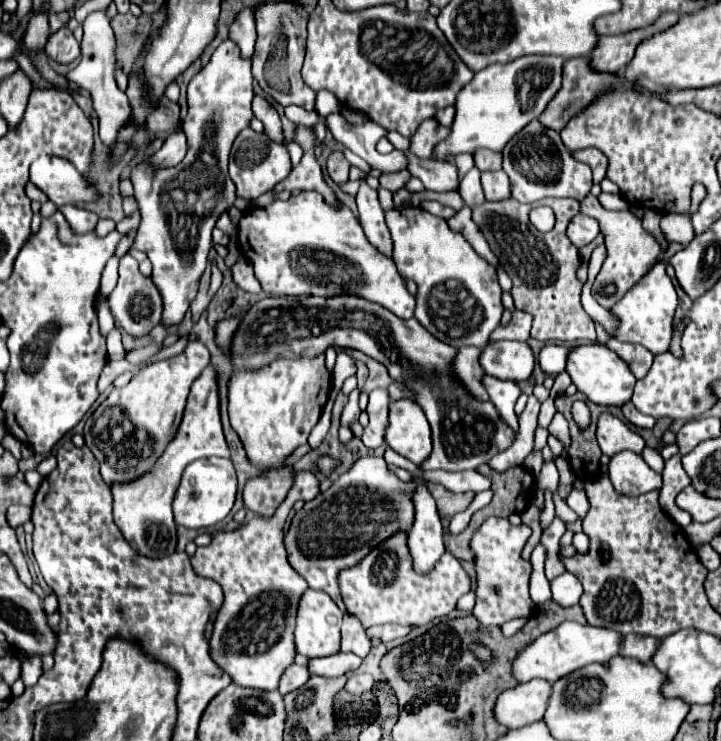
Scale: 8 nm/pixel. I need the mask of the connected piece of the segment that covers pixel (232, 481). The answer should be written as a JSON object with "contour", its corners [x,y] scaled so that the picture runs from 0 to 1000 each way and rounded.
{"contour":[[[279,618],[265,623],[251,645],[251,653],[245,659],[243,675],[240,675],[240,694],[243,707],[279,715],[290,713],[301,704],[307,704],[323,686],[329,667],[329,642],[320,621],[312,618]]]}

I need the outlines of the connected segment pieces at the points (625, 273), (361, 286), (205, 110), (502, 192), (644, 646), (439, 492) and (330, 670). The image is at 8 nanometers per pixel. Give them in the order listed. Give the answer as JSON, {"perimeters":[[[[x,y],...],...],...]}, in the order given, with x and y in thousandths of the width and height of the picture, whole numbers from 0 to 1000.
{"perimeters":[[[[814,262],[814,267],[806,270],[806,286],[825,294],[831,300],[834,316],[839,318],[839,332],[842,332],[842,348],[836,354],[834,367],[828,370],[820,397],[822,402],[836,413],[836,416],[847,416],[850,410],[856,410],[867,394],[883,383],[897,367],[900,359],[911,351],[911,345],[917,343],[917,332],[911,327],[911,321],[897,313],[889,302],[889,294],[883,294],[878,286],[872,283],[861,283],[861,286],[850,286],[850,283],[839,283],[831,270],[822,262]]],[[[437,256],[415,259],[401,270],[381,270],[370,281],[348,281],[331,300],[334,340],[354,359],[354,372],[370,399],[473,399],[490,397],[512,408],[528,410],[553,429],[573,429],[576,402],[564,394],[559,375],[553,372],[548,354],[528,343],[506,318],[498,294],[481,278],[456,278],[451,267]]],[[[312,54],[295,70],[290,86],[262,111],[261,152],[252,163],[262,201],[254,219],[234,229],[223,229],[223,235],[212,235],[212,240],[201,240],[198,219],[182,235],[187,267],[196,283],[187,335],[198,337],[212,356],[212,381],[226,402],[223,437],[229,443],[245,440],[270,405],[276,378],[290,356],[290,337],[295,335],[293,313],[298,300],[329,267],[326,251],[315,238],[315,216],[323,189],[351,162],[348,135],[348,84],[331,76],[326,57]]],[[[698,229],[692,232],[670,232],[667,235],[667,251],[675,270],[700,270],[709,265],[706,240]]],[[[872,856],[864,861],[861,869],[861,883],[889,891],[889,893],[903,893],[906,883],[911,880],[917,869],[917,861],[903,861],[903,858],[883,858],[883,856]]],[[[595,650],[595,659],[601,661],[601,669],[603,669],[606,680],[614,683],[614,696],[620,696],[620,699],[626,699],[634,691],[634,680],[637,680],[637,688],[645,688],[659,669],[656,664],[631,667],[631,664],[614,659],[612,653],[601,653],[601,650]]],[[[470,880],[451,888],[434,888],[429,893],[429,904],[431,910],[440,910],[440,912],[476,912],[487,904],[495,904],[501,893],[503,891],[490,880]]]]}

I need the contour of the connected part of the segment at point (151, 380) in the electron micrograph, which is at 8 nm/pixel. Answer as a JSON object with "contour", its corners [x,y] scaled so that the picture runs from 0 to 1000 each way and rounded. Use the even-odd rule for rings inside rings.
{"contour":[[[265,462],[251,478],[193,499],[176,521],[157,526],[129,556],[126,567],[118,570],[115,588],[140,626],[140,642],[148,656],[190,648],[215,629],[245,586],[265,518],[287,494],[290,472],[279,462]]]}

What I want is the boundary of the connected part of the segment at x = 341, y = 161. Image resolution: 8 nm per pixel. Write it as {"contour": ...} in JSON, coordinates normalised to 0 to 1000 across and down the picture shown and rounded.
{"contour":[[[459,205],[454,213],[454,235],[459,238],[462,246],[476,248],[484,243],[484,227],[487,221],[479,216],[476,205]]]}

